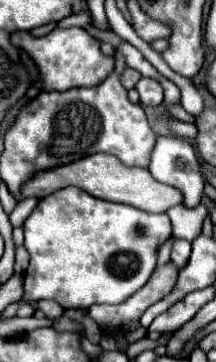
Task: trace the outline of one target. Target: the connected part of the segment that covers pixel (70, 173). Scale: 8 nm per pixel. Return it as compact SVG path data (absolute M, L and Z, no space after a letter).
M91 154L91 156L85 156L83 160L75 160L71 164L51 168L47 172L37 172L37 176L33 176L31 180L27 180L27 184L23 184L21 200L43 198L43 196L47 196L55 190L67 188L67 186L77 186L77 188L83 188L85 192L89 192L95 198L109 200L109 202L123 202L123 204L141 208L145 212L165 212L167 208L181 204L181 200L183 200L181 194L175 188L157 182L149 174L149 170L129 168L119 158L115 158L111 154Z

